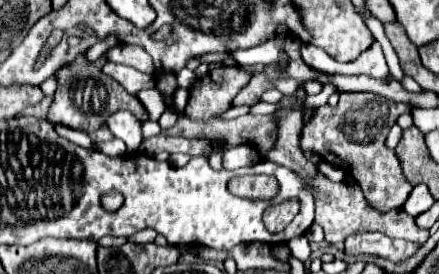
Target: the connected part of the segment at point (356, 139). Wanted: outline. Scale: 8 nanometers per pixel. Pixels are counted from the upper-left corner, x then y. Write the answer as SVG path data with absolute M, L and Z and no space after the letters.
M342 93L336 107L322 105L316 109L314 117L302 129L300 145L304 151L316 151L326 163L354 177L372 207L380 211L402 207L412 185L406 181L396 153L384 145L390 127L402 113L410 113L408 103L394 103L376 93Z

